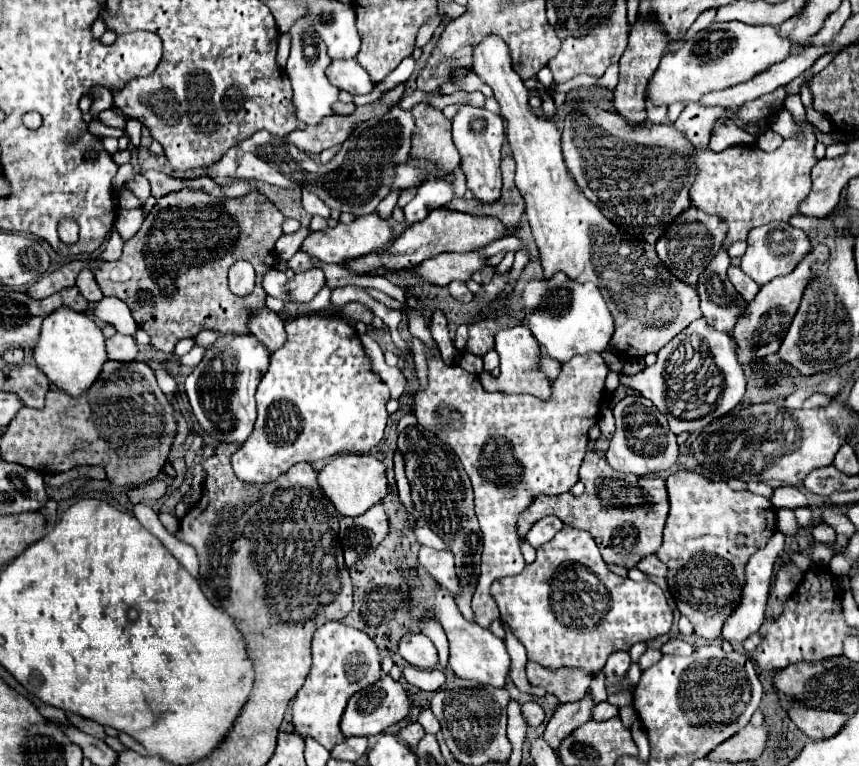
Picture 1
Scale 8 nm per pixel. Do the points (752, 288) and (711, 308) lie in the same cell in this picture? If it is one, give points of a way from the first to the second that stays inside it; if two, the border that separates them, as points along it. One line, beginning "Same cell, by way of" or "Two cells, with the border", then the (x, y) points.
Two cells, with the border (731, 264), (727, 270), (728, 279), (736, 288), (736, 291), (747, 302)

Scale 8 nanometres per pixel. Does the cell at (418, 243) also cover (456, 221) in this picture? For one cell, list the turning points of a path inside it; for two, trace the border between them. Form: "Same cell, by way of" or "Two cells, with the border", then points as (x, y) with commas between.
Same cell, by way of (448, 225)

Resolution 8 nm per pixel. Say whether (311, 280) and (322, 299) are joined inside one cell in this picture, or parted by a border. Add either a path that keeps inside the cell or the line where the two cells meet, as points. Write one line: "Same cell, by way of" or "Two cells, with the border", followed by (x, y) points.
Two cells, with the border (301, 304), (309, 303), (310, 301), (312, 301), (312, 299), (320, 292), (320, 289), (323, 289), (325, 285)

